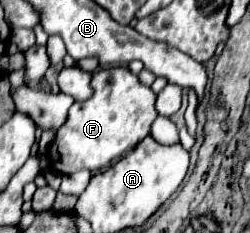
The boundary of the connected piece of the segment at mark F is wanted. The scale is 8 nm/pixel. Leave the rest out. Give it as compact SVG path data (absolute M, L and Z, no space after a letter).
M128 67L100 69L92 77L94 95L84 103L74 103L68 111L68 119L58 129L54 143L50 145L50 167L62 175L76 173L80 169L96 171L112 165L124 153L134 149L146 135L156 113L156 93L148 85L140 85L140 79L132 75Z

